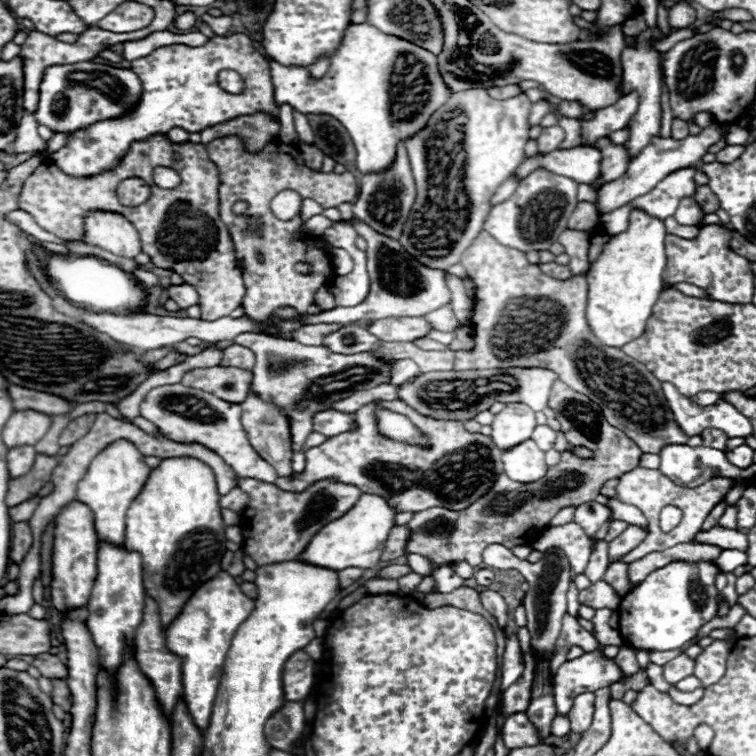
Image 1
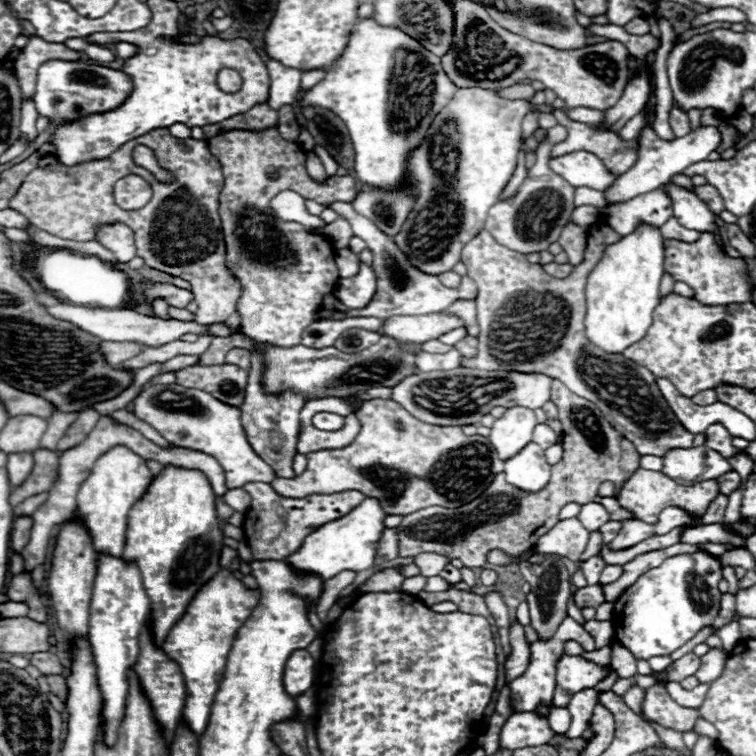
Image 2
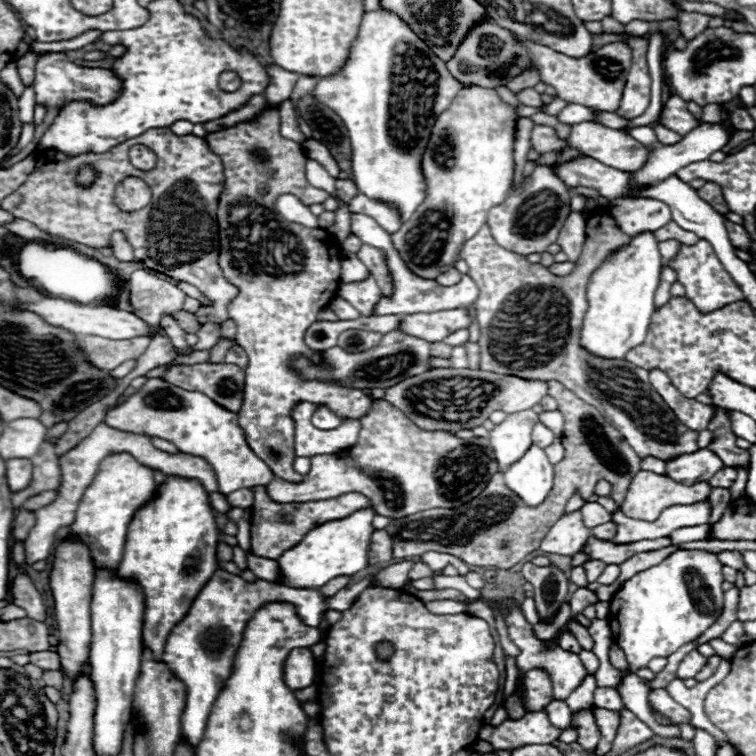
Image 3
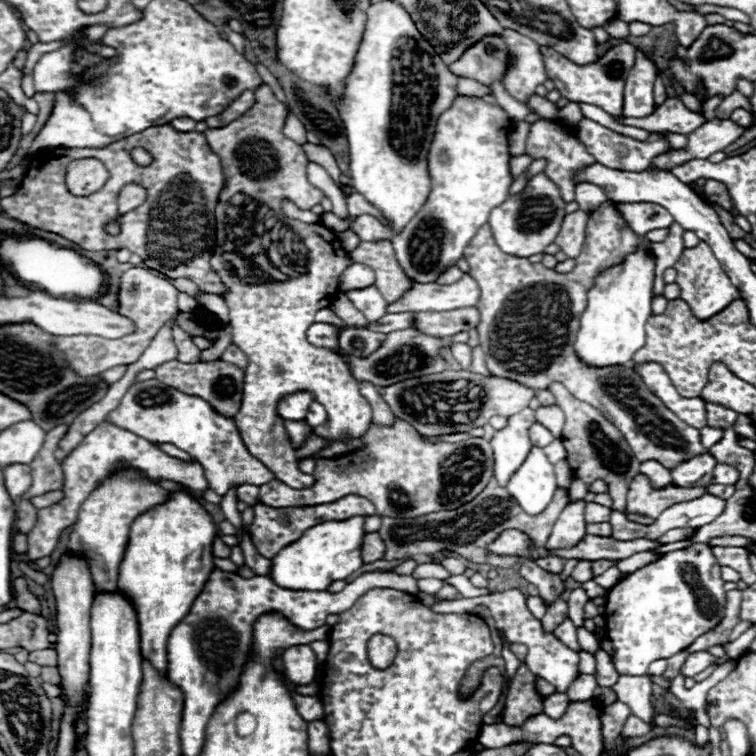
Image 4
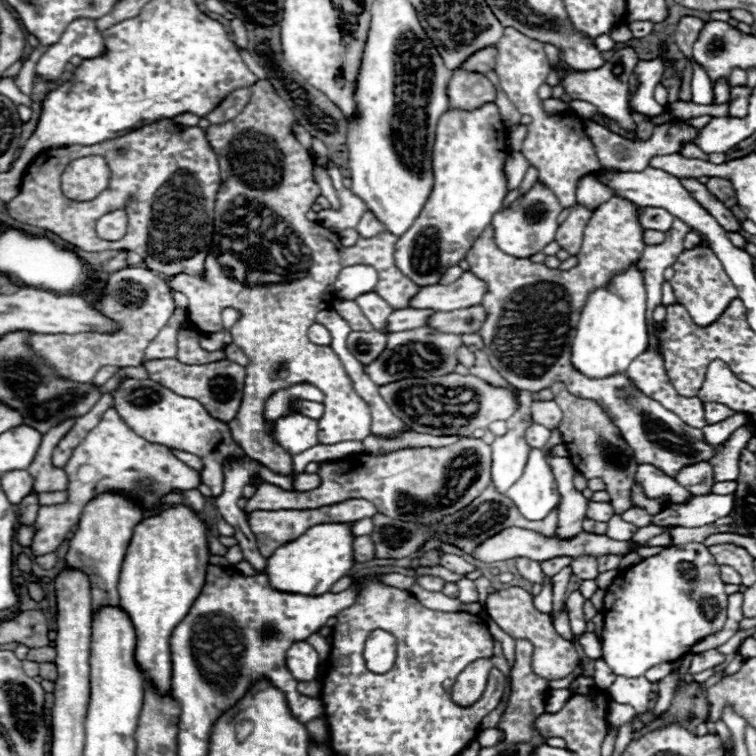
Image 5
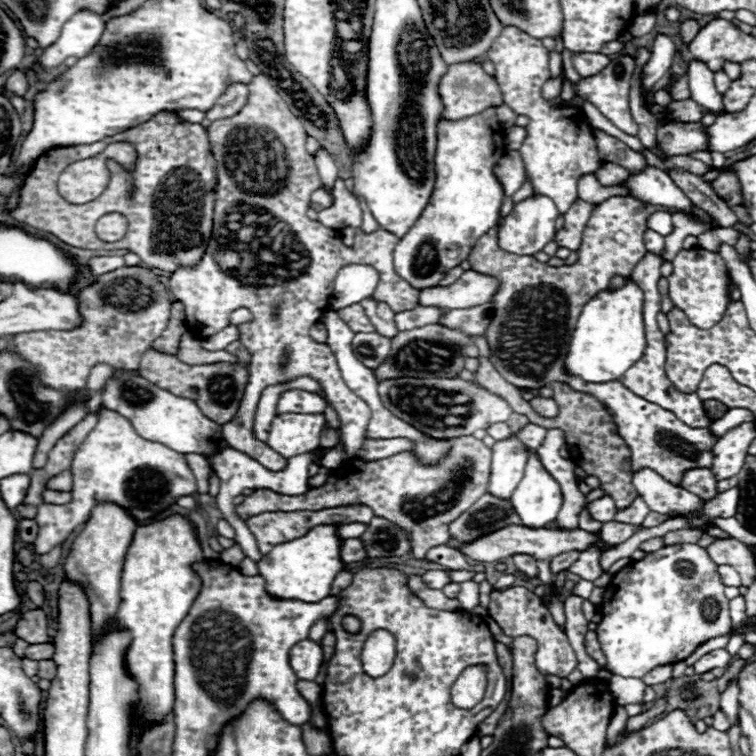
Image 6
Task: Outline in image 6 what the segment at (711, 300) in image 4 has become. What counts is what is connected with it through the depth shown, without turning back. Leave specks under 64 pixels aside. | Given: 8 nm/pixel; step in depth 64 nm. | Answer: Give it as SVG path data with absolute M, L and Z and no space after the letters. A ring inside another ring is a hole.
M700 246L680 250L672 260L672 274L668 276L668 296L674 308L682 310L696 328L708 330L710 326L720 322L728 306L728 276L720 254L708 252Z

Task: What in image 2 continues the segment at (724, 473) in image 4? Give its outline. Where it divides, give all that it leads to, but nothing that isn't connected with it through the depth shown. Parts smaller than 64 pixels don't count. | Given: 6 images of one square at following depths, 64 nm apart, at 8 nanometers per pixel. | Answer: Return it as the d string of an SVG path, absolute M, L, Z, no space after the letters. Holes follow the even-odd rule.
M730 470L730 474L722 474L720 478L716 478L716 482L718 482L718 488L720 488L720 492L724 492L724 494L730 494L736 486L738 486L738 482L740 482L740 476L734 472L734 470Z

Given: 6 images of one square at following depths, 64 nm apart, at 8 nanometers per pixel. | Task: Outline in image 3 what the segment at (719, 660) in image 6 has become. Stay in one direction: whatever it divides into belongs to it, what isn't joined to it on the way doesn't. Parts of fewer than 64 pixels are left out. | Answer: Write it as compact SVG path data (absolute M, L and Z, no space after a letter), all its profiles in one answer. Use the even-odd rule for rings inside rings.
M694 650L694 652L690 652L690 654L680 662L676 676L682 678L682 680L694 678L694 674L698 674L698 672L706 666L706 662L708 662L708 658L702 656L698 650Z

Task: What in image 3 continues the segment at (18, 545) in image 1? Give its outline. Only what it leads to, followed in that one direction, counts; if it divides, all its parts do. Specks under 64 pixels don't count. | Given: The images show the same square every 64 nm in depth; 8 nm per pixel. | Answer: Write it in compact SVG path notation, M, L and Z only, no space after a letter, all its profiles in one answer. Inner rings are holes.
M16 508L16 518L14 518L14 526L12 526L12 536L16 540L26 540L28 532L32 530L36 522L36 516L34 512L30 510L24 510L24 508Z

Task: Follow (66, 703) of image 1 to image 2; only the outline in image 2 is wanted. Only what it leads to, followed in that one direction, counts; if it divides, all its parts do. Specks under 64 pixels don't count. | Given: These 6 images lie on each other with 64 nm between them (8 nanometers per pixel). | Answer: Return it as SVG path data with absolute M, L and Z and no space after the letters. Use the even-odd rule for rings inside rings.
M46 676L46 680L48 680L48 684L50 684L50 690L52 690L62 702L66 702L66 694L68 694L68 690L66 690L66 680L64 680L62 676Z

